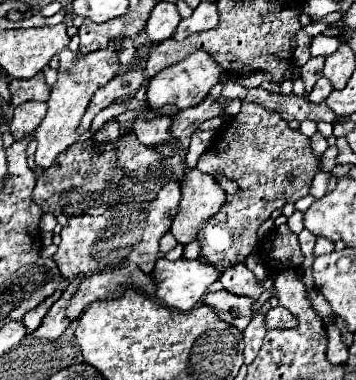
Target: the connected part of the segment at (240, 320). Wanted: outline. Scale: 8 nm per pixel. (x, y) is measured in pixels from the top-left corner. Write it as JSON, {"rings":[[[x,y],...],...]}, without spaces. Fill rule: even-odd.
{"rings":[[[219,290],[215,294],[207,294],[205,304],[209,304],[211,308],[215,308],[217,316],[229,324],[233,324],[235,328],[239,330],[245,330],[249,320],[251,320],[251,306],[253,306],[253,300],[247,298],[247,296],[237,296],[237,294],[231,294],[227,290]]]}

